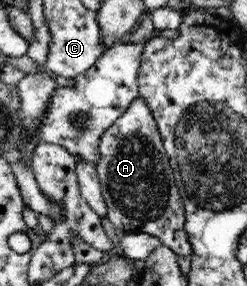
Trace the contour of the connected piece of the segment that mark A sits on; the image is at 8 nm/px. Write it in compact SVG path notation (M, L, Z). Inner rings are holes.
M139 96L127 106L127 110L115 120L99 140L99 162L95 165L107 204L107 219L120 234L147 233L161 240L162 245L183 258L194 254L185 229L186 219L182 197L174 183L174 172L170 165L162 138L147 103Z

